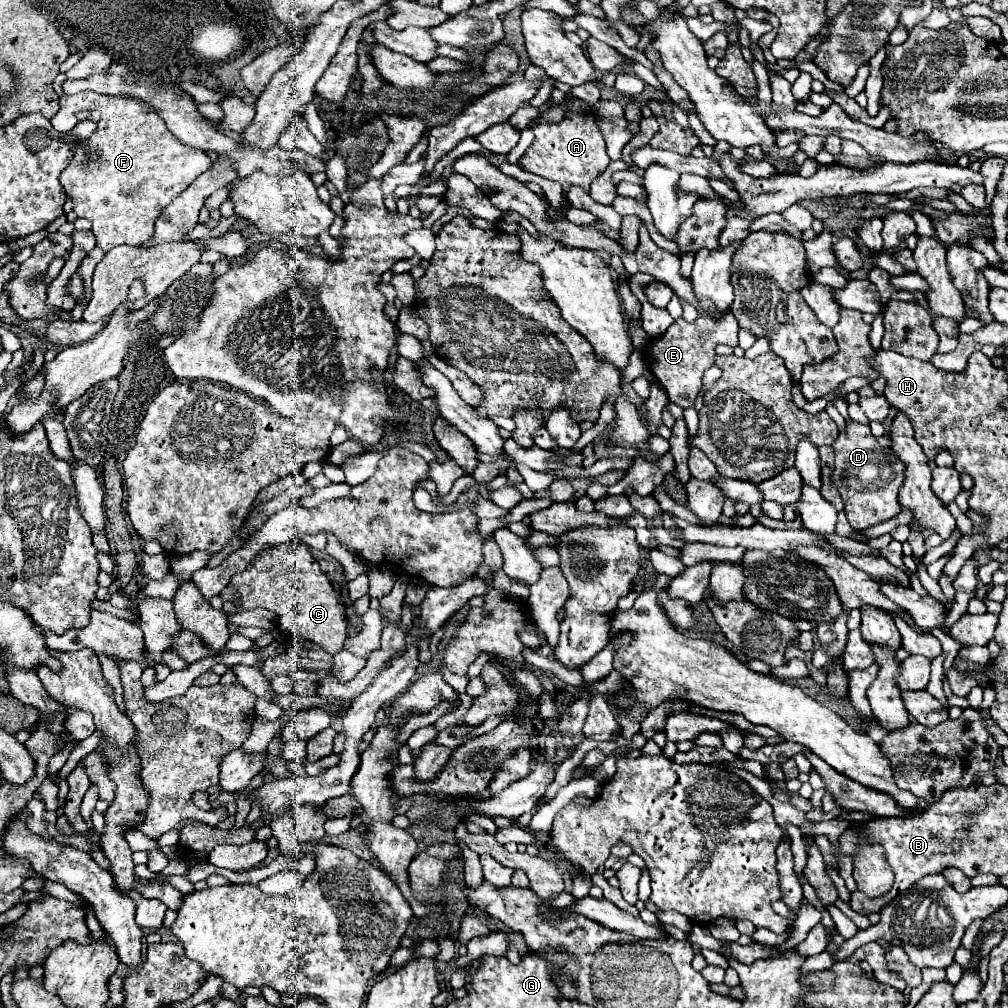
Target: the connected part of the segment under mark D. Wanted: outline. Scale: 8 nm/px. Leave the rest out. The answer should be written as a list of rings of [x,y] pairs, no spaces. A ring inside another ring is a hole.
[[[850,422],[844,432],[832,444],[836,454],[836,464],[832,470],[832,486],[838,488],[844,500],[844,512],[854,530],[862,530],[874,524],[880,524],[896,514],[900,514],[898,488],[904,480],[904,464],[890,456],[890,450],[880,446],[872,436],[868,426]]]

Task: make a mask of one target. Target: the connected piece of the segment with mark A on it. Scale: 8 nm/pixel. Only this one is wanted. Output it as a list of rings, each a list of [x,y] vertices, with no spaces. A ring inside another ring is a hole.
[[[566,112],[560,122],[538,122],[530,130],[534,132],[534,142],[520,158],[520,168],[526,172],[538,174],[546,180],[554,180],[562,184],[564,196],[570,186],[580,186],[582,190],[590,192],[592,180],[606,170],[610,158],[606,154],[606,142],[598,128],[602,118],[594,114],[578,114]]]

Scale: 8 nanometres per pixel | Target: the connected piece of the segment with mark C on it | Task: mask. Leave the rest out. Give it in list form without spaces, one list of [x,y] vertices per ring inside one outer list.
[[[286,542],[286,544],[276,544],[272,548],[266,548],[254,556],[254,560],[246,566],[246,570],[236,572],[232,576],[232,586],[236,586],[242,594],[242,610],[252,610],[252,608],[266,608],[276,614],[276,620],[280,624],[280,630],[306,638],[314,644],[318,644],[322,650],[328,654],[336,654],[338,650],[344,648],[344,640],[348,636],[348,622],[344,614],[344,606],[338,600],[338,592],[328,580],[328,576],[318,568],[318,562],[310,554],[310,548],[302,542]]]

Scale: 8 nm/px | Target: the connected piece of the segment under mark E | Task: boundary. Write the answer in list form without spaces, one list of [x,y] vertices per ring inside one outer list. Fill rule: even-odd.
[[[726,312],[718,320],[700,315],[700,318],[692,324],[678,320],[660,338],[650,340],[646,344],[644,362],[652,370],[652,374],[656,376],[658,384],[666,390],[668,400],[682,406],[682,408],[690,408],[700,392],[704,370],[714,364],[714,358],[716,358],[714,346],[718,346],[720,342],[726,342],[730,346],[738,344],[738,324],[736,324],[736,318],[732,316],[732,312]],[[702,342],[708,342],[710,348],[700,348]]]

